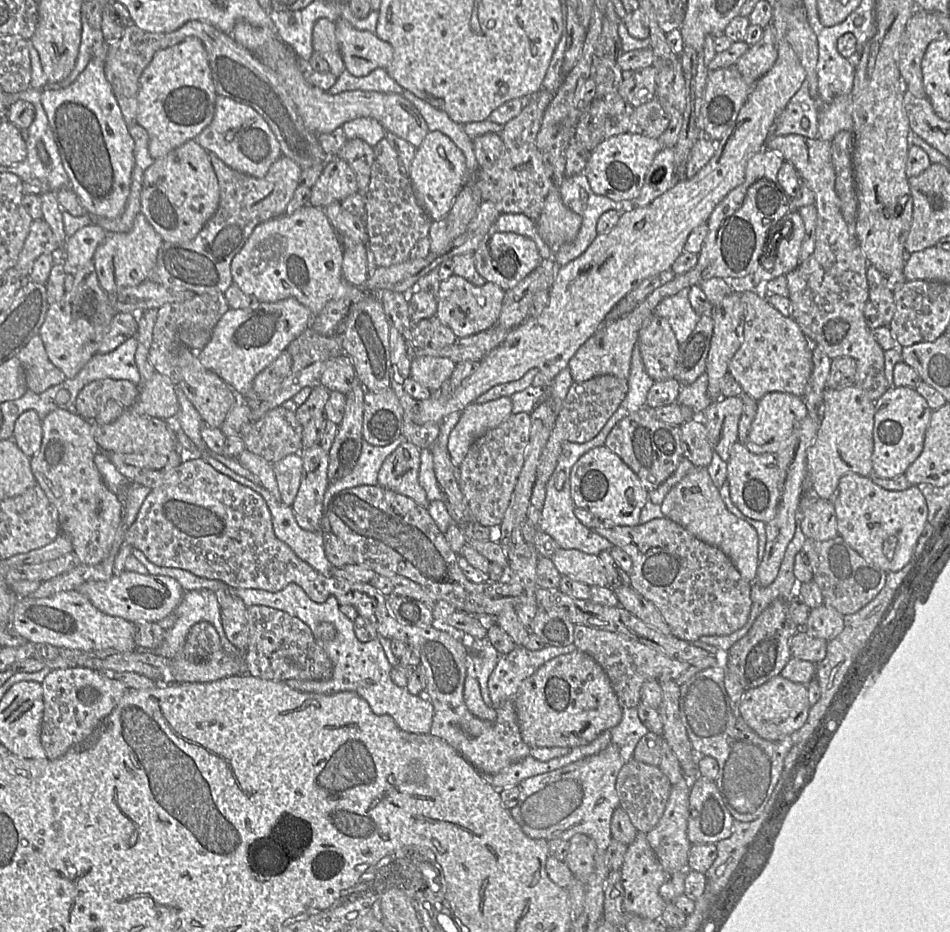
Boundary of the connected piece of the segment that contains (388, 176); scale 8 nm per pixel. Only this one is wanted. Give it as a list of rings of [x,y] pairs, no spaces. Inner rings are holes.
[[[385,137],[374,147],[369,187],[364,196],[365,228],[368,235],[368,249],[373,254],[377,267],[389,267],[409,258],[410,251],[420,239],[428,236],[432,220],[420,206],[412,183],[407,174],[400,171],[397,154]]]

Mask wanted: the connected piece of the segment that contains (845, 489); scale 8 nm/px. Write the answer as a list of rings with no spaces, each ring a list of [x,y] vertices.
[[[846,474],[839,480],[832,502],[839,536],[866,561],[886,572],[898,571],[908,563],[927,523],[927,504],[919,486],[910,486],[901,491],[890,491],[878,486],[869,477]]]

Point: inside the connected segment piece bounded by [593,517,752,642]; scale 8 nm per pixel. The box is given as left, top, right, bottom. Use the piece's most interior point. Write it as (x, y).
(696, 587)

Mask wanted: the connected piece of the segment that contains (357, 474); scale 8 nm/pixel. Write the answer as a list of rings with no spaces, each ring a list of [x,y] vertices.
[[[403,435],[386,446],[373,446],[362,442],[362,450],[352,471],[334,484],[329,485],[324,498],[338,495],[346,489],[370,485],[378,485],[378,472],[384,460],[403,442],[407,442]]]

